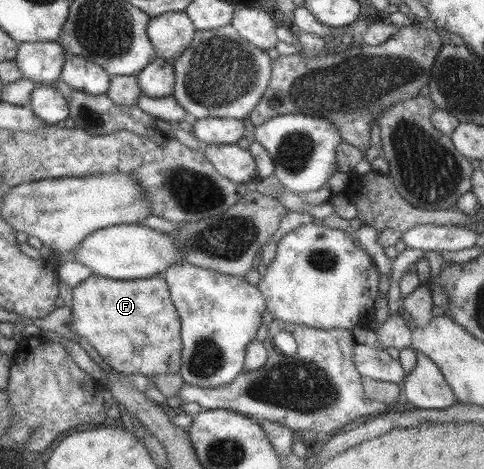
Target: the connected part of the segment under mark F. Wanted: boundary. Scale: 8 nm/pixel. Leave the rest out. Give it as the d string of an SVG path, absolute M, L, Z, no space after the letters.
M162 273L153 278L113 280L91 274L73 287L71 324L115 372L154 376L178 373L181 365L180 320Z

